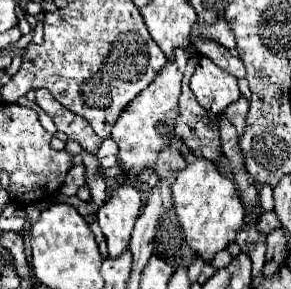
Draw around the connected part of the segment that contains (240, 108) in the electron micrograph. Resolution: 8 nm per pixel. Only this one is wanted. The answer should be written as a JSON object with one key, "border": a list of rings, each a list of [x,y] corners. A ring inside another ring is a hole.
{"border":[[[240,97],[236,103],[224,109],[224,117],[238,129],[240,135],[244,133],[244,127],[246,127],[246,113],[248,113],[248,101],[244,97]]]}

